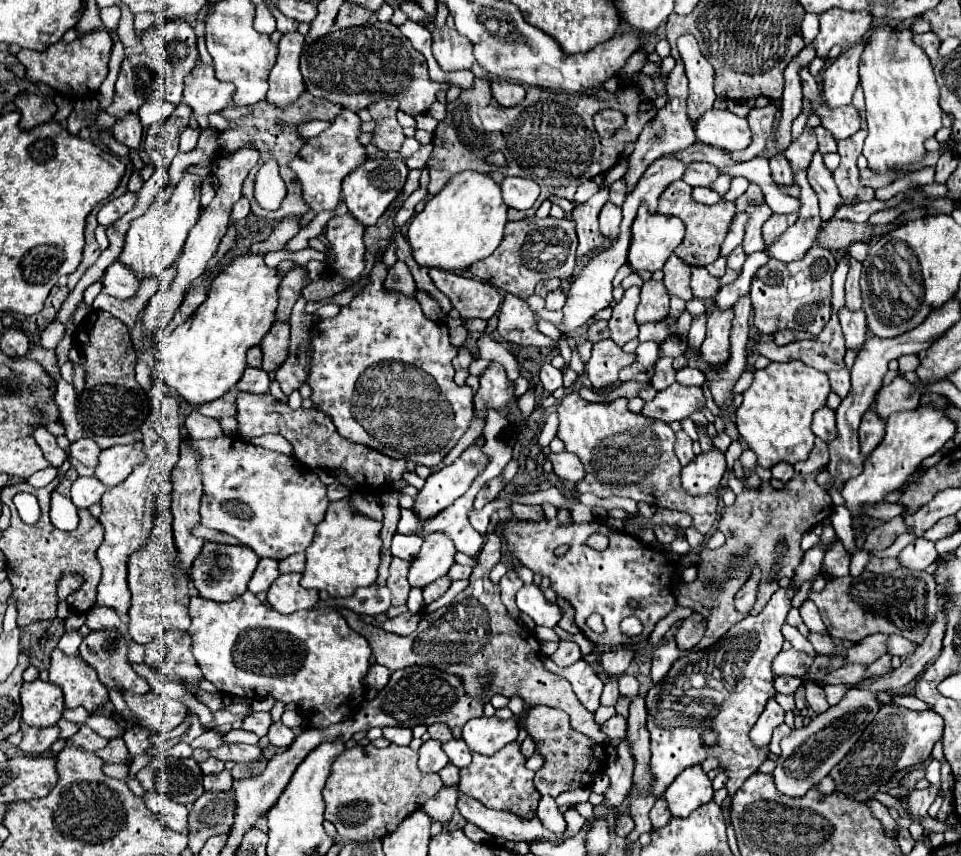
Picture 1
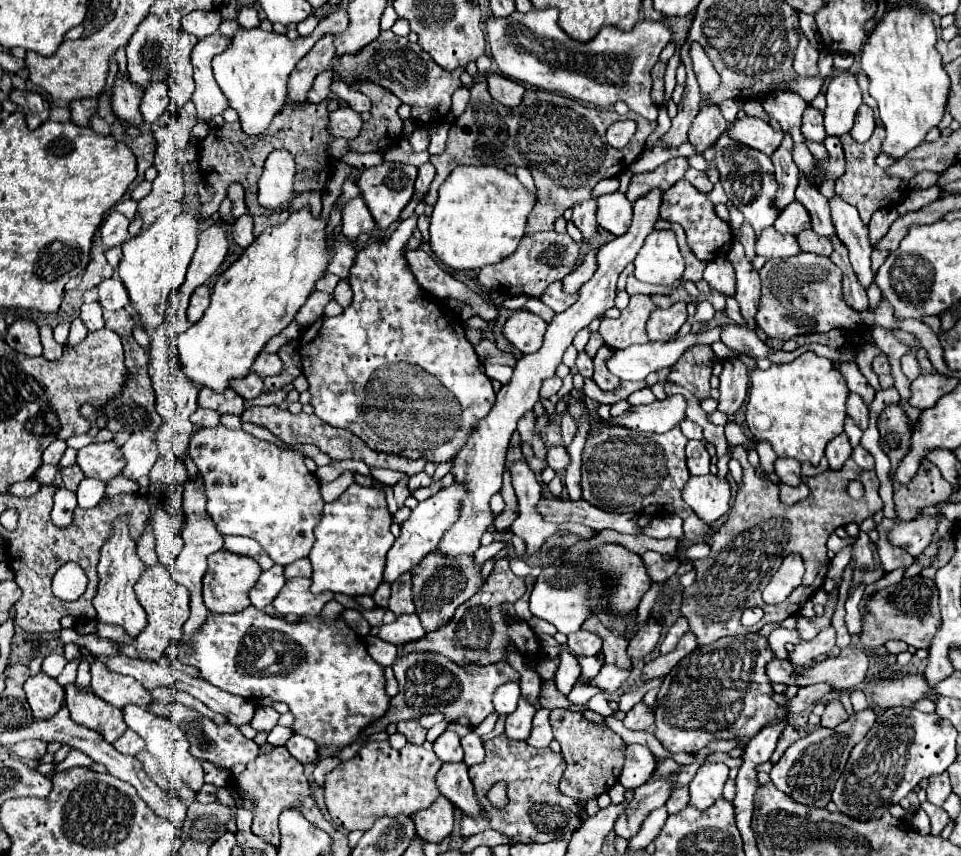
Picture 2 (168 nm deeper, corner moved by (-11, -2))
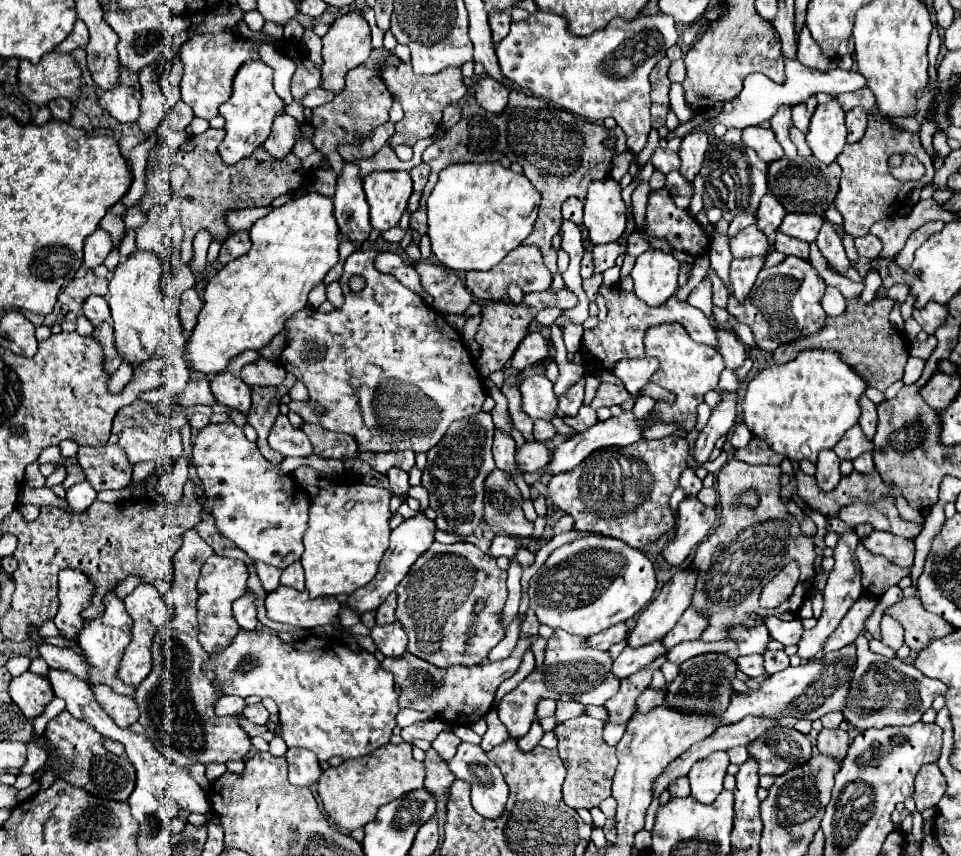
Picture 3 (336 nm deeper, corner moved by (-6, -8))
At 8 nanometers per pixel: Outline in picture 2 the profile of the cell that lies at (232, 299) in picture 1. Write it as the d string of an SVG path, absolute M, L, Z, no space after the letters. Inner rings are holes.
M309 208L297 210L287 218L287 222L263 230L255 238L255 242L223 274L219 274L211 290L211 304L205 310L205 316L179 336L183 372L195 382L197 388L207 386L215 392L223 392L229 386L231 378L247 376L253 360L263 350L267 340L277 336L283 328L291 324L297 310L313 292L317 280L325 276L331 258L333 246L327 236L327 220L321 216L313 216Z

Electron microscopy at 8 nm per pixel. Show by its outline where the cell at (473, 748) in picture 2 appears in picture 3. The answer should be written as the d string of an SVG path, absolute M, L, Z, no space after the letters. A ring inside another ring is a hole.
M462 742L448 766L456 778L470 784L471 802L476 812L486 818L502 816L508 800L508 785L480 746Z

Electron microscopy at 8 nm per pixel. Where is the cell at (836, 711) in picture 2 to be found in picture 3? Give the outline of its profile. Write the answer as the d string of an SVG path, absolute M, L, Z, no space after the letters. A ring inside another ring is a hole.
M822 728L818 734L818 750L822 754L828 756L836 756L836 758L844 758L846 750L848 750L848 732L840 730L840 728Z

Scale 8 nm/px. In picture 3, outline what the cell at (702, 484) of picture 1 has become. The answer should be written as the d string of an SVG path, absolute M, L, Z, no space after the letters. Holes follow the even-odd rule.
M684 498L678 506L680 524L676 536L664 546L662 554L668 564L682 564L690 550L700 544L716 522L716 508L702 504L698 498Z

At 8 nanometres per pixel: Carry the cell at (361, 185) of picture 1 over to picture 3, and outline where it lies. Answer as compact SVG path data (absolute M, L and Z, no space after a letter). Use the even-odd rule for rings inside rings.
M372 172L362 180L370 206L370 224L384 232L394 228L406 210L412 194L412 178L408 172Z

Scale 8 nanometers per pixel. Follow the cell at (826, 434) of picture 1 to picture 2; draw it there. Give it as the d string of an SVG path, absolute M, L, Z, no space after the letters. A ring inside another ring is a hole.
M845 434L833 438L829 444L827 444L827 450L825 450L825 458L829 460L829 470L837 470L845 464L845 460L851 456L851 444L847 440Z

